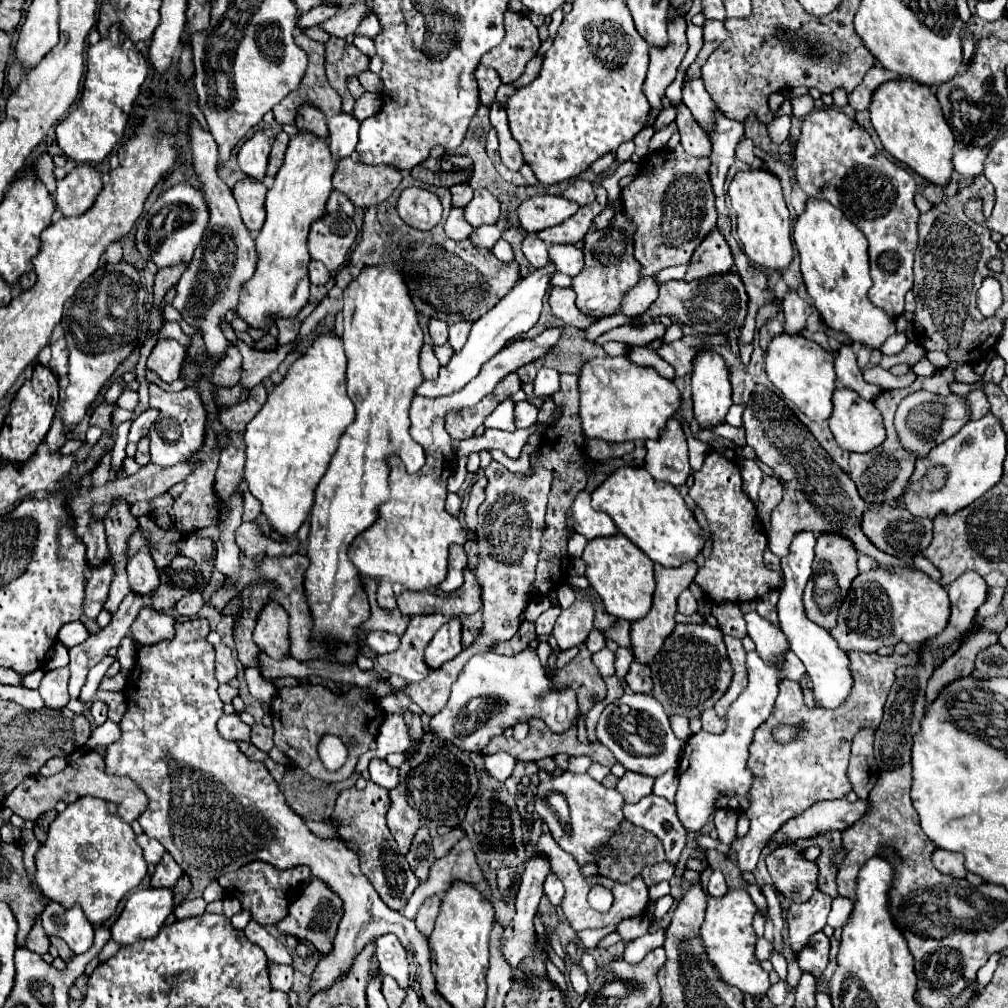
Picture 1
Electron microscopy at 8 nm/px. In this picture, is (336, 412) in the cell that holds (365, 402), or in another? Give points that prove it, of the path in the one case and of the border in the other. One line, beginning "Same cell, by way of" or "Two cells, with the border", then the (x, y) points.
Two cells, with the border (328, 466), (336, 451), (340, 436), (355, 418), (355, 404), (349, 397), (346, 384), (346, 372), (348, 369), (346, 352)

